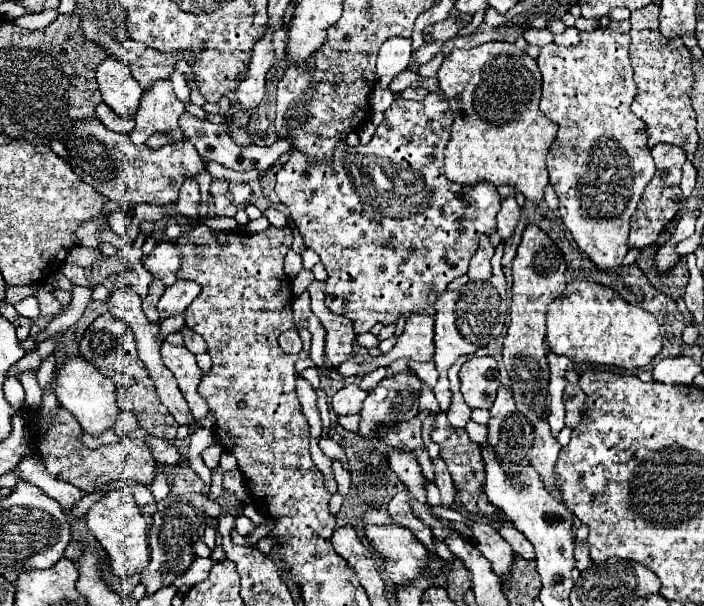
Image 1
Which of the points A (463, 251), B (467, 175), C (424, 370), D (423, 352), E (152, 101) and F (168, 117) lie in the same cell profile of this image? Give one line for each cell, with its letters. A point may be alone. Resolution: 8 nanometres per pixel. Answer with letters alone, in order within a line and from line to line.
A
B
C
D
E F

